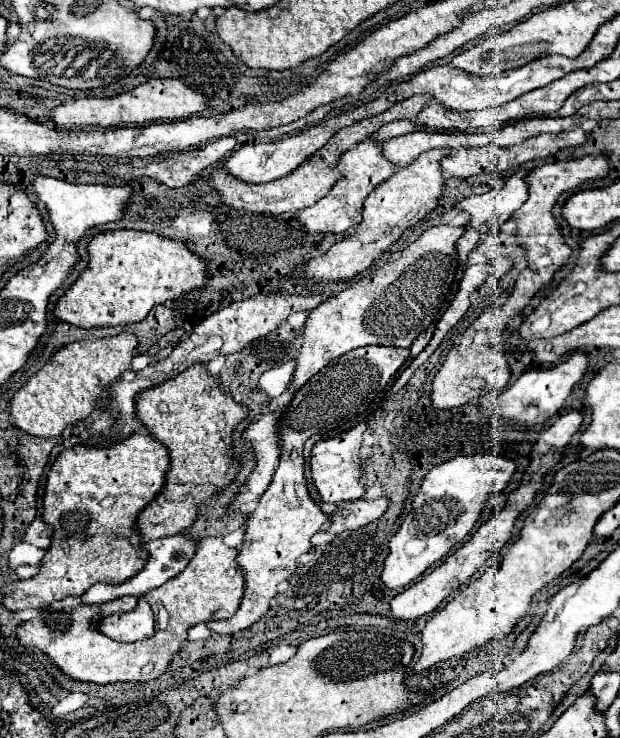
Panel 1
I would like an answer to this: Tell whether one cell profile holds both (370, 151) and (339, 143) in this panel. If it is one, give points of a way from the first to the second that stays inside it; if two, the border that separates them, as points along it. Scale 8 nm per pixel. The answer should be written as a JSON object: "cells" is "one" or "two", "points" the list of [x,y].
{"cells":"two","points":[[324,196],[339,178],[339,174],[335,173],[334,168],[340,161],[342,154],[356,147],[365,139],[369,139]]}

